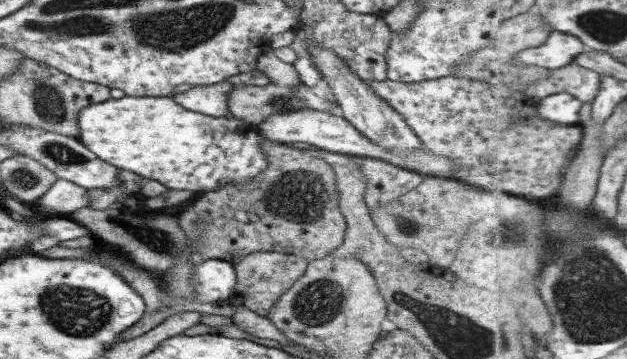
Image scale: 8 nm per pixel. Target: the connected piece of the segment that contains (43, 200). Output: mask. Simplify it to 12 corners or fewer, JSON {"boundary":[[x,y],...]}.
{"boundary":[[57,179],[36,201],[44,212],[70,215],[90,205],[86,188]]}

